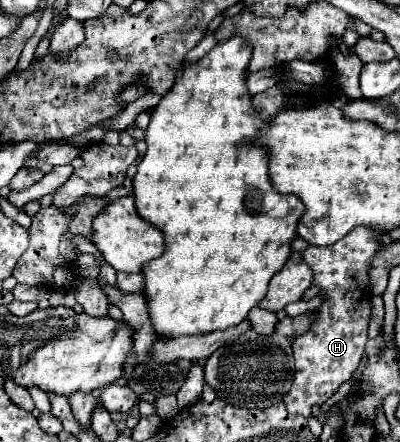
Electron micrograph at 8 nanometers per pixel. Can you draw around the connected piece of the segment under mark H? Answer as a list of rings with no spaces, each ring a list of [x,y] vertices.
[[[355,228],[351,234],[338,240],[331,246],[309,246],[301,256],[313,270],[313,284],[321,286],[323,296],[327,298],[319,310],[317,322],[303,336],[293,342],[295,358],[295,378],[293,386],[283,398],[291,414],[309,418],[313,404],[325,404],[337,388],[351,380],[357,370],[365,342],[367,342],[367,324],[371,318],[371,292],[367,270],[381,248],[375,240],[375,232],[369,228]]]

